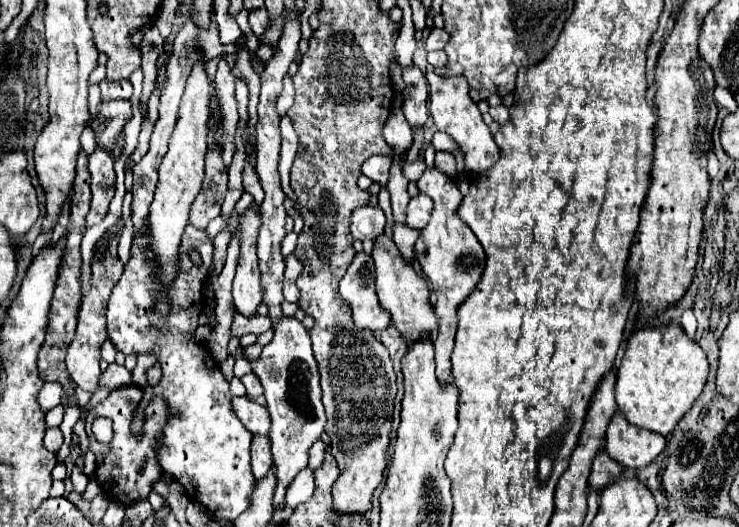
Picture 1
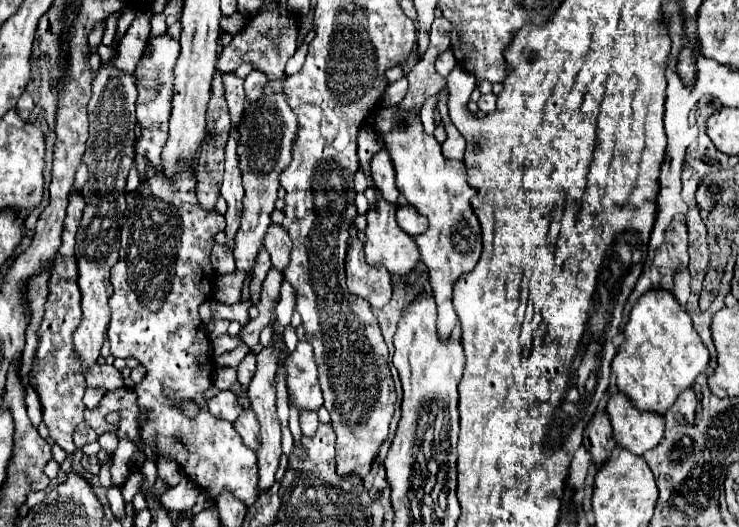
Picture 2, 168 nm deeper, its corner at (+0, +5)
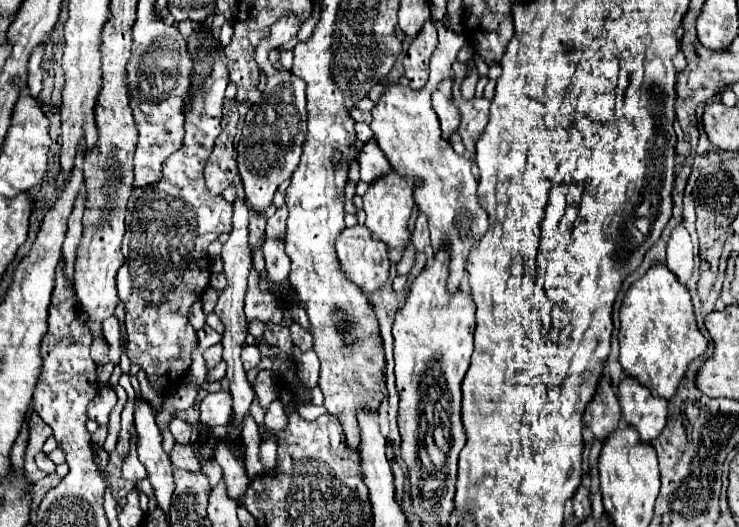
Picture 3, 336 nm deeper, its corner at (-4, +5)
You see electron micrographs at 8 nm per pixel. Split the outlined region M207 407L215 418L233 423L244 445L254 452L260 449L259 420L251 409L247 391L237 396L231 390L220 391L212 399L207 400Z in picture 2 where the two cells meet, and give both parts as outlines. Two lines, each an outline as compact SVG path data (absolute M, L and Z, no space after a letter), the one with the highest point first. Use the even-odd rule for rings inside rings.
M231 390L218 392L212 399L207 400L207 407L210 414L215 418L220 418L233 423L240 417L243 409L237 403L237 396Z
M247 391L237 395L237 403L243 409L237 421L233 422L234 428L242 437L244 445L257 452L260 449L260 428L259 420L254 410L251 409L251 403Z

